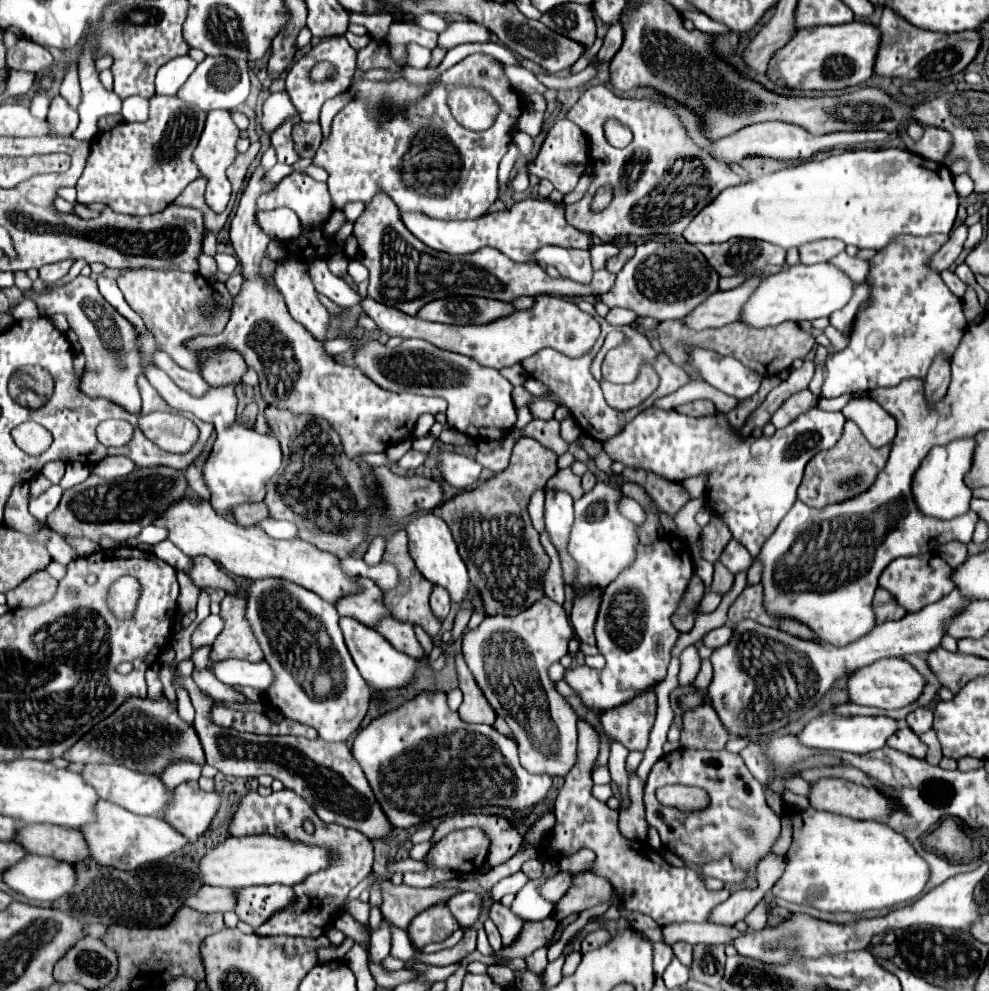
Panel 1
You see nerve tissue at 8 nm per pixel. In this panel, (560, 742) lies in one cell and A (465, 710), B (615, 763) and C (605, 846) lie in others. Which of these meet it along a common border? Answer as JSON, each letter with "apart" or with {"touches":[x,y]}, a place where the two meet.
{"A":{"touches":[477,685]},"B":"apart","C":{"touches":[576,750]}}

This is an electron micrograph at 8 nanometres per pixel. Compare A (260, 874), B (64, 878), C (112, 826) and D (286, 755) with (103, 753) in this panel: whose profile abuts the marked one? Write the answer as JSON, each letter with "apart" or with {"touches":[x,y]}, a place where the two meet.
{"A":"apart","B":"apart","C":"apart","D":{"touches":[200,742]}}

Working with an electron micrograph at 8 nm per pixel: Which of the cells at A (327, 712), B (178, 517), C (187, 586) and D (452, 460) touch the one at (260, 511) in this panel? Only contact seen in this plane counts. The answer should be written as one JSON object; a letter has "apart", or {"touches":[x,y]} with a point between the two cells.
{"A":"apart","B":{"touches":[240,524]},"C":"apart","D":"apart"}

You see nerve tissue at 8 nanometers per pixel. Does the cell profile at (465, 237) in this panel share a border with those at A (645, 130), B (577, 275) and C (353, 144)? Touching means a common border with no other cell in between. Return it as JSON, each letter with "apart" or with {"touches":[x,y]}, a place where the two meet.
{"A":{"touches":[575,227]},"B":{"touches":[560,247]},"C":{"touches":[464,220]}}

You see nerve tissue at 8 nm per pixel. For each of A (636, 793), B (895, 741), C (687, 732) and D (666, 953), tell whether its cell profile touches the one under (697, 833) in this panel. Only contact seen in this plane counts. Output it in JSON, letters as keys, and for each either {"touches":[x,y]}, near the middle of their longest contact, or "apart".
{"A":{"touches":[644,806]},"B":"apart","C":{"touches":[701,749]},"D":"apart"}

